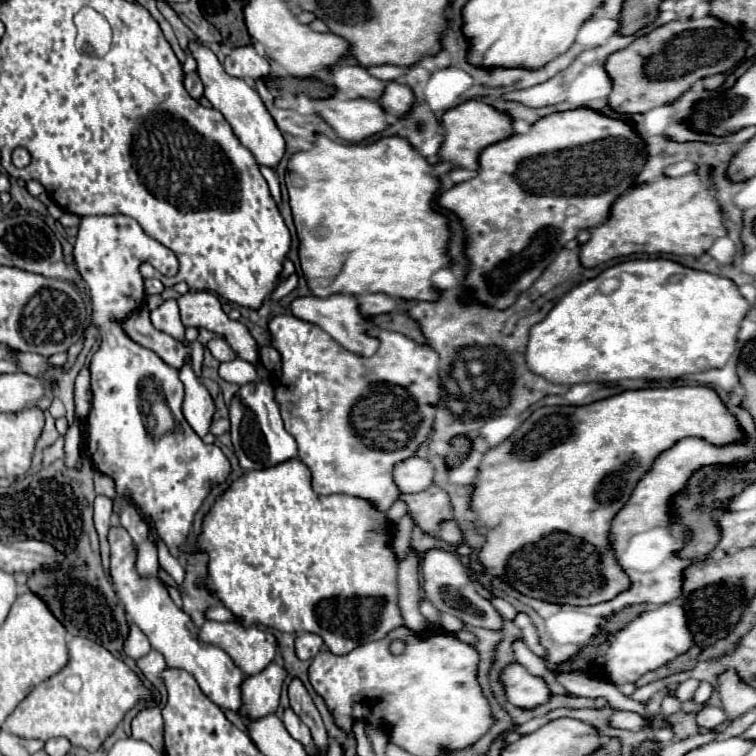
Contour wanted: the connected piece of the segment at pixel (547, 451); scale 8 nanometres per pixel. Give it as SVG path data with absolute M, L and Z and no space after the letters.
M706 385L622 391L582 407L536 409L504 443L488 449L480 463L472 511L484 521L486 545L478 553L484 571L502 577L528 597L550 603L596 605L624 593L632 581L610 551L610 519L626 505L656 457L686 437L704 439L710 445L748 443L738 417Z

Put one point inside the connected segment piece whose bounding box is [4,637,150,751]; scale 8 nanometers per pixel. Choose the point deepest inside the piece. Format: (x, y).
(88, 698)

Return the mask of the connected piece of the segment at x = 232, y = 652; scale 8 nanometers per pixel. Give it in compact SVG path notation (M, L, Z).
M206 621L204 627L200 629L200 639L206 643L212 643L220 649L224 649L232 661L246 673L246 675L256 675L258 671L262 671L266 665L270 665L276 655L278 655L278 639L268 633L262 631L260 627L242 627L240 623L218 623L218 621Z

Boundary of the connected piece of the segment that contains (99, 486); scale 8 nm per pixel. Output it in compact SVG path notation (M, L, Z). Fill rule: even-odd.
M102 473L94 475L94 487L96 487L96 493L98 493L98 495L104 495L104 497L108 497L108 499L114 499L114 497L116 497L112 479L108 479L108 477L102 475Z

